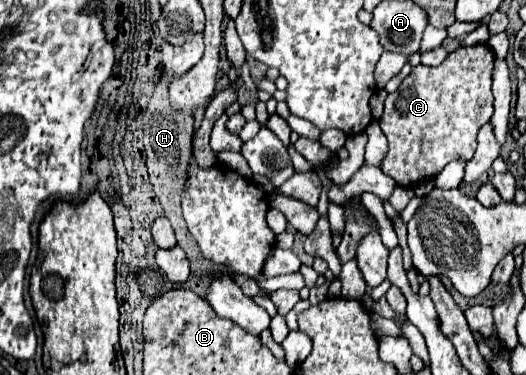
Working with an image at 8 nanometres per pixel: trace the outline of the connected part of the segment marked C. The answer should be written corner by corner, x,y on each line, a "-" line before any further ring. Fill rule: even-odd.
474,44
468,48
458,48
446,56
440,66
416,66
410,76
400,84
400,88
388,94
384,104
384,114
380,118
380,128
388,138
388,154
382,160
382,172
396,180
398,186
414,188
420,182
434,178
452,160
470,160
476,150
478,130
492,118
492,70
494,54
488,44

